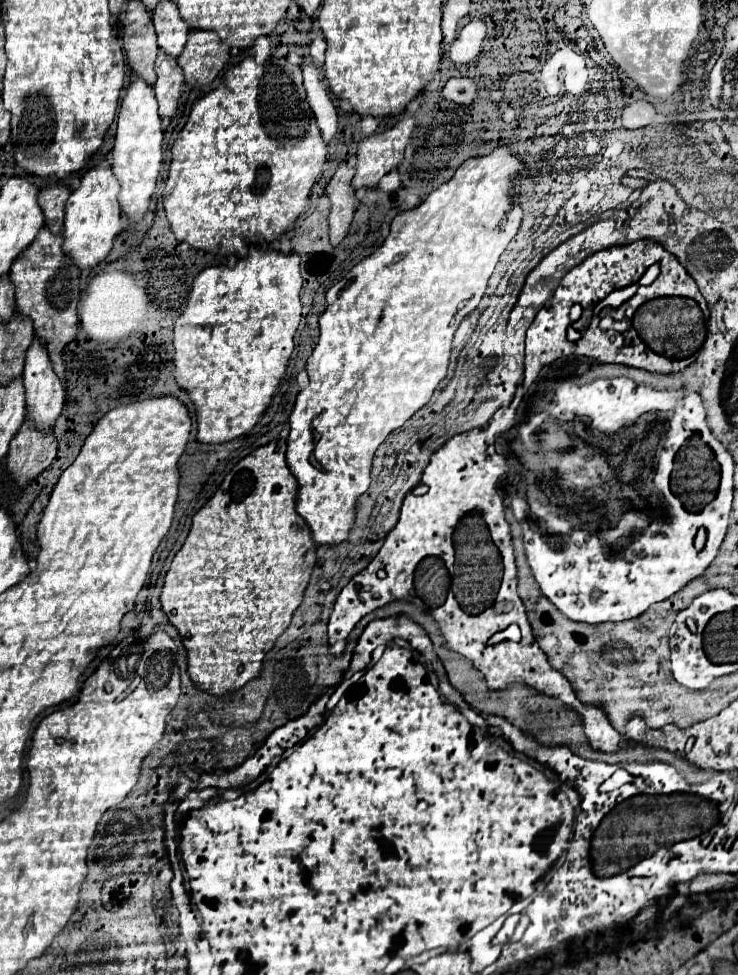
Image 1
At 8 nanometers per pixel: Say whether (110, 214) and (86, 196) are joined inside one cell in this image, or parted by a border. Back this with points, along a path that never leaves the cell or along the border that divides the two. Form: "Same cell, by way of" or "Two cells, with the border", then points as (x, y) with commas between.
Same cell, by way of (100, 197)

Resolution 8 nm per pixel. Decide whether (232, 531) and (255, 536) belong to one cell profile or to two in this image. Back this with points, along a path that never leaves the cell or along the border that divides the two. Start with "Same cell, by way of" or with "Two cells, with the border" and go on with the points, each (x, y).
Same cell, by way of (244, 538)

